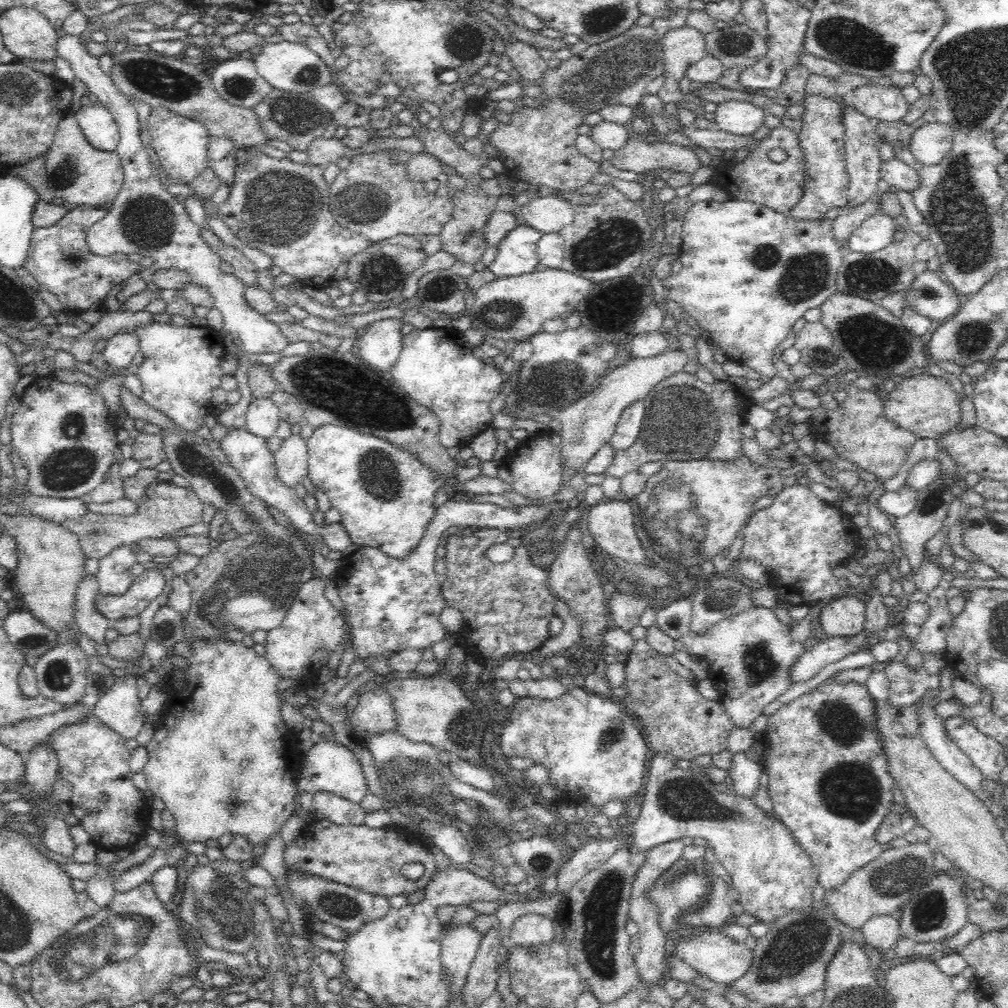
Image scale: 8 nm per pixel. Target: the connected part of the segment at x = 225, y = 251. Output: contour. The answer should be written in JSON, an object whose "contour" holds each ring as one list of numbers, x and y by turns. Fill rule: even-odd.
{"contour":[[210,229,203,230,203,237,221,260,224,260,224,262,227,262,234,268,233,275,239,278,245,286,257,284,256,272,258,269,242,251,220,240]]}

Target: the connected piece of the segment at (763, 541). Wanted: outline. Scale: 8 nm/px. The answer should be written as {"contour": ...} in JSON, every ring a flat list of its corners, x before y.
{"contour":[[795,483,784,487,771,506,752,515,745,527,745,535,746,544,739,562,749,557,758,559,768,569,768,574,771,569,777,569,779,573,774,584,769,583,776,589,777,600,809,607,827,596,843,594,830,565,850,560,860,549,861,541,859,528,851,523,846,513,816,498,806,485]]}

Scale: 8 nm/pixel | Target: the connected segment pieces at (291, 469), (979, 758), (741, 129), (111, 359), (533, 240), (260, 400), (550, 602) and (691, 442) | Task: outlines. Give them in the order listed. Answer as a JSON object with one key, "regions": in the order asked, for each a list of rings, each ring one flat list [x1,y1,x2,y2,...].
{"regions":[[[292,433,281,440,273,455,279,477,291,488,301,485,303,478,307,476,307,439,300,433]],[[951,718,945,725,951,739,980,769,981,775,999,781,1000,772,1007,765,1005,746,961,718]],[[742,98,720,104,715,113,714,125,732,135,749,135,764,125,765,112]],[[130,331,110,337,102,353,106,364,117,372,120,368,128,368,138,351,138,337]],[[528,225,514,227,497,246,497,255,488,268,498,279,534,271,538,263,537,244,542,235]],[[268,396,253,397,248,404,245,428,256,436,270,438,279,421,278,405]],[[460,527,456,534,444,537,443,545,446,547,446,574,442,579,442,593,447,606,456,608,463,615,464,626,458,631,456,646,476,659,483,669,479,680,487,686,487,693,492,691,492,684,496,680,495,668,505,659,512,659,514,655,529,655,544,645,551,638,550,618,555,616,554,596,547,586,549,574,542,568,534,566,528,544,515,549,510,562,505,564,492,564,486,558,486,551,496,544,508,543,510,536,502,529]],[[680,371,668,378,662,379,643,398,645,404,644,422,636,439,630,448,617,450,610,466,605,472,606,476,625,477,629,472,638,470,646,462,666,461,693,461,712,460,724,463,734,462,743,455,742,441,746,438,741,426,745,424,745,414,756,402,734,384,734,380,715,381,706,383,695,375]]]}

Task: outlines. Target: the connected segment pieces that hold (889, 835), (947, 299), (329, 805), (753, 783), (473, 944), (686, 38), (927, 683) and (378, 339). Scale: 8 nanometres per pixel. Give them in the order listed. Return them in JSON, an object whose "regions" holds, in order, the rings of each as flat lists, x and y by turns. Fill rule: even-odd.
{"regions":[[[894,803,888,810,888,814,884,816,883,823,876,830,874,842,878,843,880,848,886,849,889,842,900,836,906,836,916,826,920,824,907,805]],[[930,270,915,279,904,296,905,304,912,305,935,325,953,319,960,312,963,300,942,275]],[[317,791,313,808,318,816,342,825,364,825,366,813,359,804,327,791]],[[732,753,729,776,734,781,731,788,736,795,753,798,760,786,763,767,755,754]],[[450,922,445,928,441,959,448,973,452,975,452,997,460,993,467,981,469,968,478,954,483,934,471,922]],[[687,25,672,29,661,38,665,82,657,95,664,105,683,107,689,101,680,90,680,83,687,78,688,68,707,56,704,42,705,36]],[[892,661,887,664,885,673,891,684,889,699,886,702,894,708,909,707,923,697,928,688,939,687,938,675,928,675,923,667,917,671,912,671,904,663]],[[383,316,364,330,356,340,355,351,374,370,390,370,403,349,402,319]]]}

